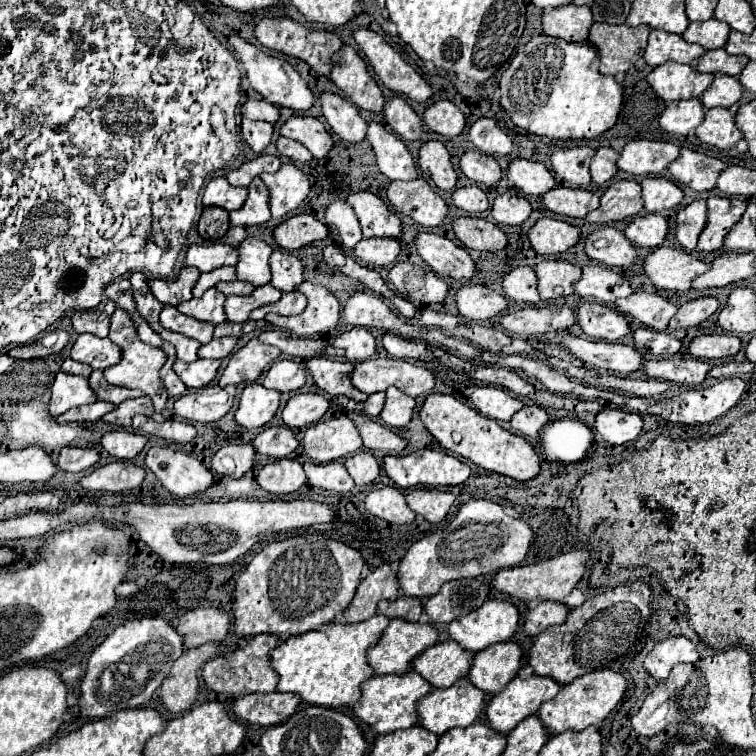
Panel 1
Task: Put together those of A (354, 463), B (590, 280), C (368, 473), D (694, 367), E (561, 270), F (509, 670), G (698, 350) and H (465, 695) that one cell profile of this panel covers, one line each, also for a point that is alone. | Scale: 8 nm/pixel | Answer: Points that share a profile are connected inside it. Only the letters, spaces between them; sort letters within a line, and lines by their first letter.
A C
B
D
E
F
G
H

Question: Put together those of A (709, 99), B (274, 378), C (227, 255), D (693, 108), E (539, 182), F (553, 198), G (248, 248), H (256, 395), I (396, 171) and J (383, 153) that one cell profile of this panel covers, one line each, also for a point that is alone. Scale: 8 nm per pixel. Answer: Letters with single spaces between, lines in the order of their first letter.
A
B
C
D
E
F
G
H
I J

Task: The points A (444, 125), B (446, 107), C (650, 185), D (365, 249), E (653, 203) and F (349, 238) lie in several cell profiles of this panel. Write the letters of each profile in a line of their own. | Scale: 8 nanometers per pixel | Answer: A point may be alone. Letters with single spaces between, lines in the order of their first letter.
A B
C E
D
F

